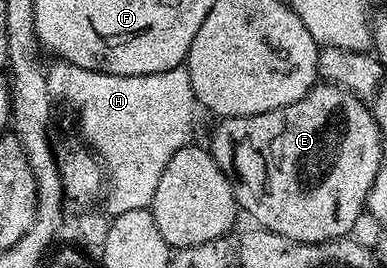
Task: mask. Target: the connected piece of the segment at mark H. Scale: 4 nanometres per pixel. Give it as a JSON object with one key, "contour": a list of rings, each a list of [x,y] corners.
{"contour":[[[57,61],[55,64],[47,67],[48,75],[48,95],[57,103],[65,102],[70,109],[76,113],[76,122],[80,125],[80,134],[83,145],[87,146],[97,158],[100,159],[101,167],[106,175],[106,189],[102,194],[102,203],[109,215],[115,216],[122,212],[134,212],[135,210],[147,210],[154,200],[154,192],[158,192],[158,180],[162,180],[162,172],[166,172],[166,164],[170,164],[170,156],[174,156],[174,152],[178,152],[182,147],[189,145],[193,141],[192,129],[196,126],[196,110],[198,111],[198,103],[196,101],[196,93],[190,84],[190,76],[184,66],[176,66],[172,70],[166,72],[158,72],[157,74],[143,74],[142,76],[118,76],[117,74],[103,74],[102,72],[94,72],[86,68],[78,68],[76,64],[69,62]]]}

